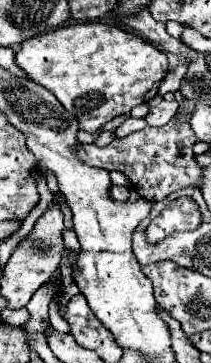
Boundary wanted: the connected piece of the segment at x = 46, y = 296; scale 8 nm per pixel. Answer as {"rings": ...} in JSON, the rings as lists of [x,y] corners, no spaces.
{"rings":[[[54,274],[46,282],[46,286],[40,286],[40,290],[36,290],[36,294],[30,298],[28,302],[30,320],[26,322],[28,332],[44,332],[44,326],[48,322],[48,302],[52,300],[56,286],[58,286],[58,274]]]}

